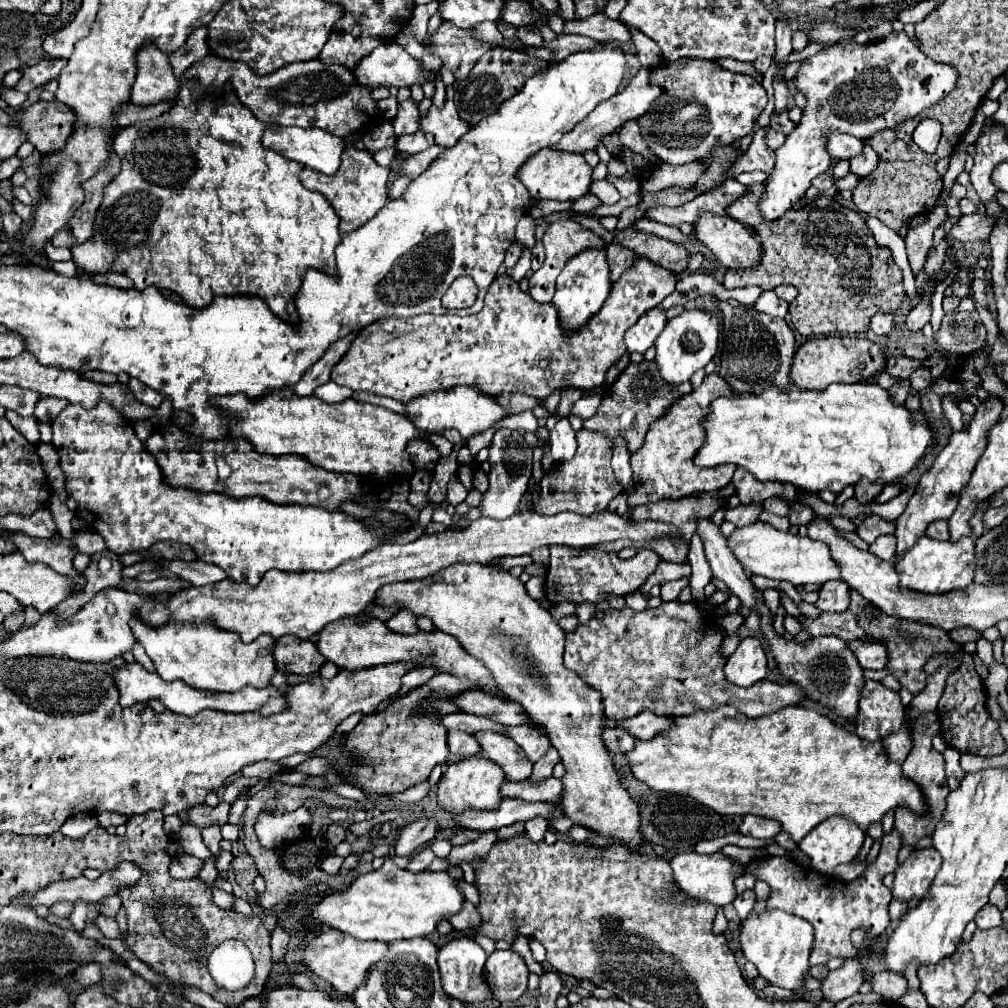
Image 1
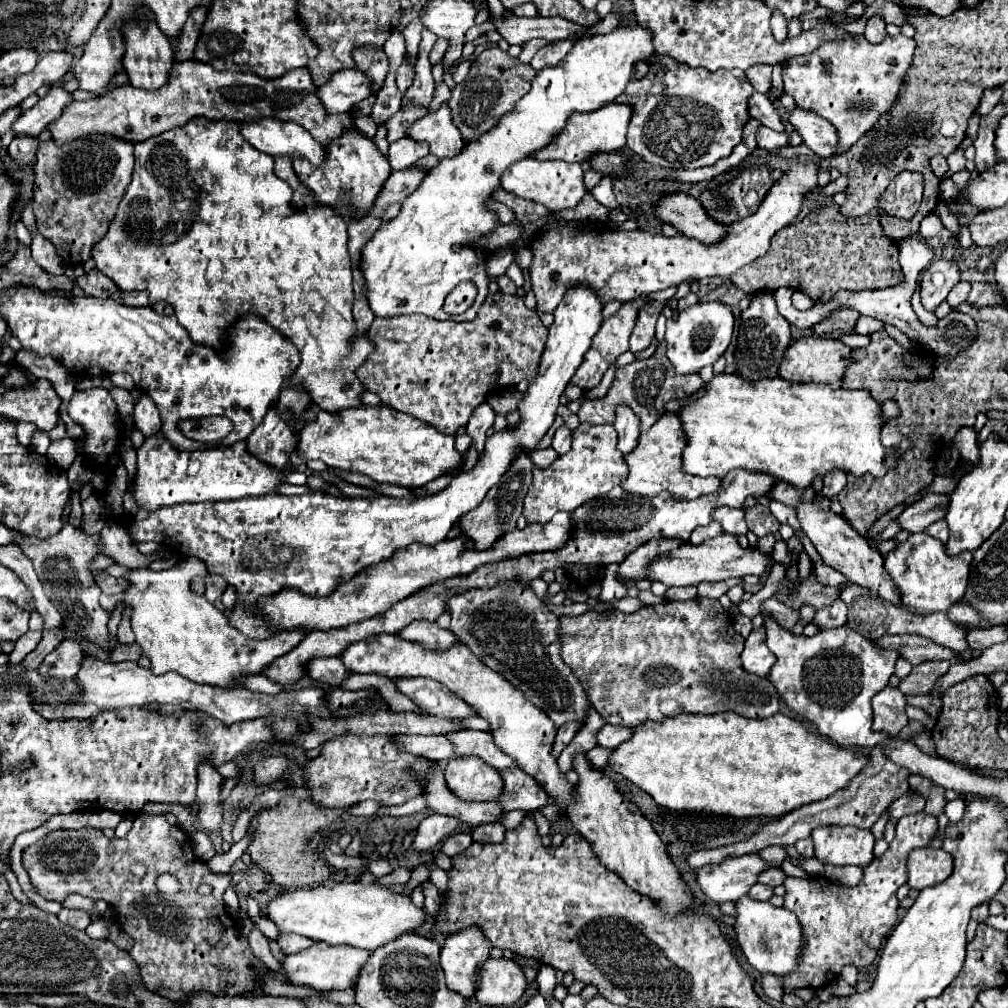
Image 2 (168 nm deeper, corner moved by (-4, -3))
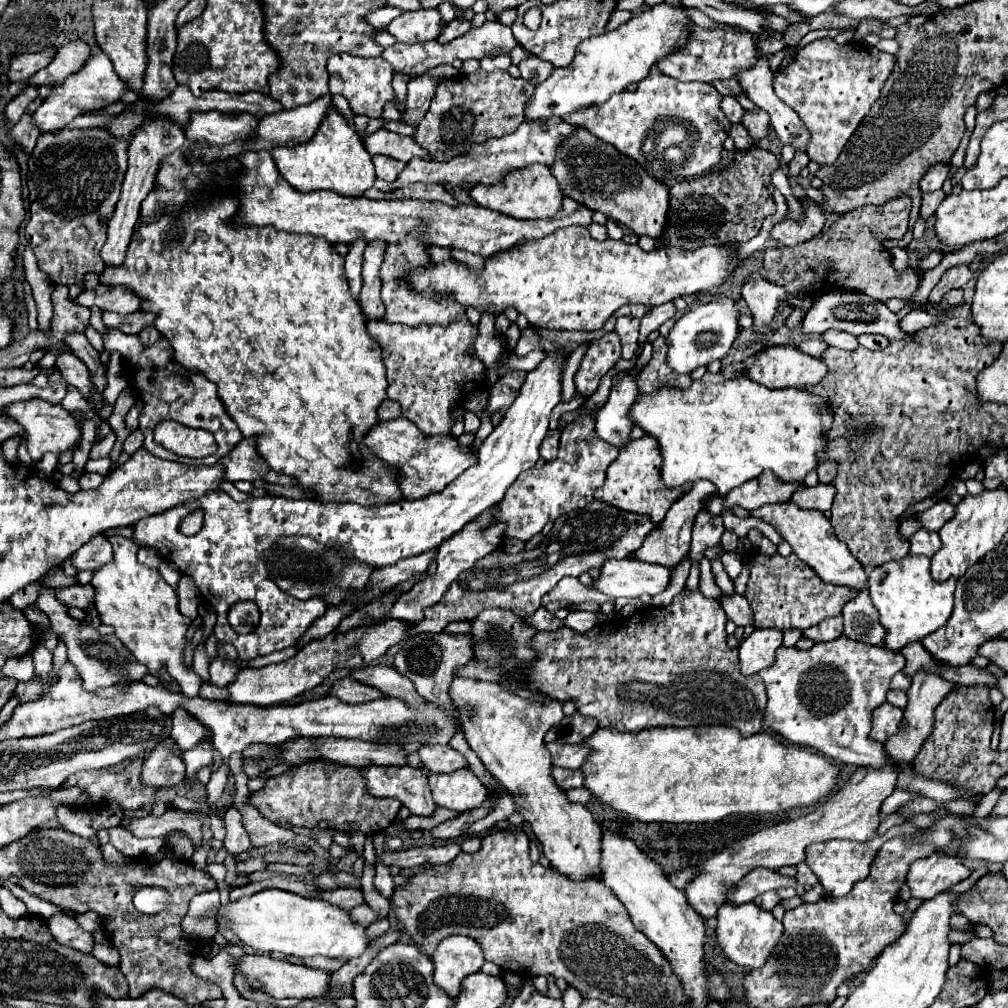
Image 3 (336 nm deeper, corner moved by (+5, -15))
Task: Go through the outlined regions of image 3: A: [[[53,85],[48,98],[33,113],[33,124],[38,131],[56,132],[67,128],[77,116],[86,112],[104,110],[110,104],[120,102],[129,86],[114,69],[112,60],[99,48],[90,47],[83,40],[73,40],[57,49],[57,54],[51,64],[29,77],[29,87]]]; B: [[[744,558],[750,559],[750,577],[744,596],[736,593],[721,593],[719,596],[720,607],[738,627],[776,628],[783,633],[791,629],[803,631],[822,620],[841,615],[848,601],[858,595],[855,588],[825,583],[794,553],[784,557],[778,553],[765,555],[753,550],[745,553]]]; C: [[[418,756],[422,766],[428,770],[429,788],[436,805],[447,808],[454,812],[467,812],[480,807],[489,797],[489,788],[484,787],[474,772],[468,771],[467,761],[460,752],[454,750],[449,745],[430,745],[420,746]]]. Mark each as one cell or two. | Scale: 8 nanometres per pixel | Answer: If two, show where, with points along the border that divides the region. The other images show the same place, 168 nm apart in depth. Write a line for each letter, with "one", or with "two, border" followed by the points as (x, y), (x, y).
A: two, border (92, 48), (85, 62), (74, 73), (69, 73), (53, 85)
B: two, border (744, 596), (752, 613), (753, 624)
C: two, border (466, 767), (459, 767), (447, 772), (429, 773)

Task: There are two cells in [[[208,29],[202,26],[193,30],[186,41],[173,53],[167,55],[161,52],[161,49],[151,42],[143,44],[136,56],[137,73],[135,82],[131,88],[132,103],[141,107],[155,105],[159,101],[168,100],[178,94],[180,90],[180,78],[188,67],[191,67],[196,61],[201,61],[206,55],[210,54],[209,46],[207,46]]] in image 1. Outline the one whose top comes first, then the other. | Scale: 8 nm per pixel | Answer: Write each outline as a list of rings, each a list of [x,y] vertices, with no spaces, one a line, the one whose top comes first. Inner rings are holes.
[[[207,26],[195,29],[189,37],[186,37],[186,41],[181,48],[168,55],[177,80],[180,80],[188,67],[210,54],[209,46],[207,46],[207,36]]]
[[[151,42],[143,44],[136,56],[137,73],[135,82],[131,88],[132,103],[141,107],[155,105],[159,101],[168,100],[178,94],[180,90],[180,80],[177,80],[167,54],[162,53],[161,49]]]

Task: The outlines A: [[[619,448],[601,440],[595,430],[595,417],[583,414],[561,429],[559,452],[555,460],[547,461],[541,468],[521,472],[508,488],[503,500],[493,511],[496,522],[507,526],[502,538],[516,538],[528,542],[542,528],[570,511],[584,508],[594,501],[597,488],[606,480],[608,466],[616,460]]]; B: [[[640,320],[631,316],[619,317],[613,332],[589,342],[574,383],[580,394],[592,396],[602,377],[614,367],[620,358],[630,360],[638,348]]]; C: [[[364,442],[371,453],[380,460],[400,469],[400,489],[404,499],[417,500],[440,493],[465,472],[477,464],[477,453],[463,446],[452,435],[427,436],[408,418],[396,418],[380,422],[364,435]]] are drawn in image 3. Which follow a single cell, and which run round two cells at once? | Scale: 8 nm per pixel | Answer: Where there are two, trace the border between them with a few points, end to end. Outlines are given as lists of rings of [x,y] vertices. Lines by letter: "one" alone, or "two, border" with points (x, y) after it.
A: one
B: two, border (613, 330), (619, 338), (621, 357)
C: one

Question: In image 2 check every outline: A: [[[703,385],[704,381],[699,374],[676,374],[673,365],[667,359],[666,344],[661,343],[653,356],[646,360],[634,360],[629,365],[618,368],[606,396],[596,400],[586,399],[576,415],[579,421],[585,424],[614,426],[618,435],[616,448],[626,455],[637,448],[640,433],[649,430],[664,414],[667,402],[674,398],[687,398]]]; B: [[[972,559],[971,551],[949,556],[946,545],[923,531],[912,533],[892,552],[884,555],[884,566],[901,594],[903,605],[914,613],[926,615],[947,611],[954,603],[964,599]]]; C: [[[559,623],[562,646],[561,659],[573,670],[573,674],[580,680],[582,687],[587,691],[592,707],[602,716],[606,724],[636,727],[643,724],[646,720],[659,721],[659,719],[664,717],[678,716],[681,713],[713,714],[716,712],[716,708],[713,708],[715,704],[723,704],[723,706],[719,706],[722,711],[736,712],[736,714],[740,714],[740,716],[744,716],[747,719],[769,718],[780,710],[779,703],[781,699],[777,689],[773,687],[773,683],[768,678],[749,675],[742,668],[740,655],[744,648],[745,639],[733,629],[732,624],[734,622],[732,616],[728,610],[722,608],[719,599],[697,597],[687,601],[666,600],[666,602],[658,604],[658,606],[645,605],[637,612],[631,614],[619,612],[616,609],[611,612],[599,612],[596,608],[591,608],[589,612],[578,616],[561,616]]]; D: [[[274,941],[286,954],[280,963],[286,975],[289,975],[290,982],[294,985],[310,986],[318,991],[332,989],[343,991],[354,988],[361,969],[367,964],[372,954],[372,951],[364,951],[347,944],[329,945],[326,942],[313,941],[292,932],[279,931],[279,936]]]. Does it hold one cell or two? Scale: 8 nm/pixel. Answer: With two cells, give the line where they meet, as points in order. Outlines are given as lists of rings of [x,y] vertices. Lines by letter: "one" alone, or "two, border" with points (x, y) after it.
A: two, border (612, 425), (616, 409), (621, 404), (626, 404), (638, 418), (638, 429), (640, 432)
B: one
C: one
D: two, border (314, 942), (304, 949), (286, 955)

